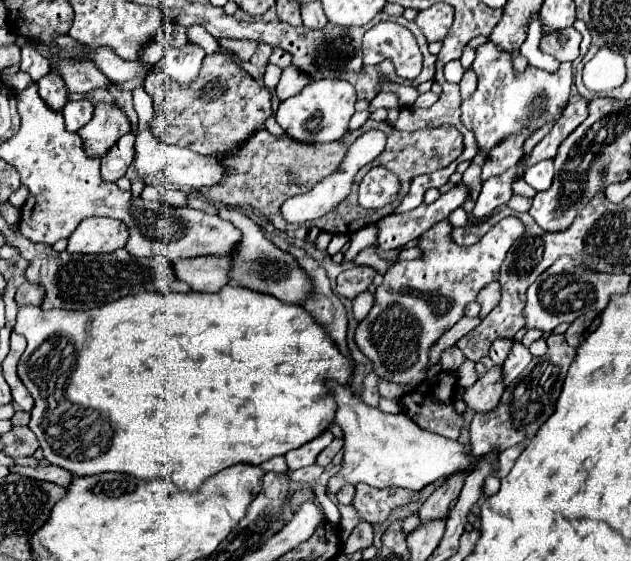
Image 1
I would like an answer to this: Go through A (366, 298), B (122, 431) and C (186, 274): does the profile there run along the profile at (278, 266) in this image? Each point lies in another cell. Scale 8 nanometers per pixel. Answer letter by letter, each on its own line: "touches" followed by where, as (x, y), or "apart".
A: apart
B: touches (264, 293)
C: touches (228, 269)

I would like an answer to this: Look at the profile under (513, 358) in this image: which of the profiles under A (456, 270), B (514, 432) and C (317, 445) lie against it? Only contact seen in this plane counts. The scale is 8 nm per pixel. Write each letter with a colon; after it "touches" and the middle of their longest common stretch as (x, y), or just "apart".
A: apart
B: touches (520, 373)
C: apart

